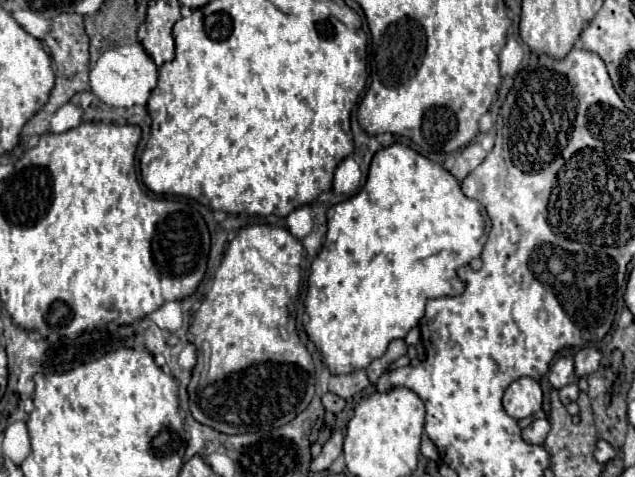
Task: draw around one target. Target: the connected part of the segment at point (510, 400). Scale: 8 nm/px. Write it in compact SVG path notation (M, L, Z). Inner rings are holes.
M521 377L513 381L503 395L503 407L513 419L525 419L535 415L543 405L543 393L535 379Z

